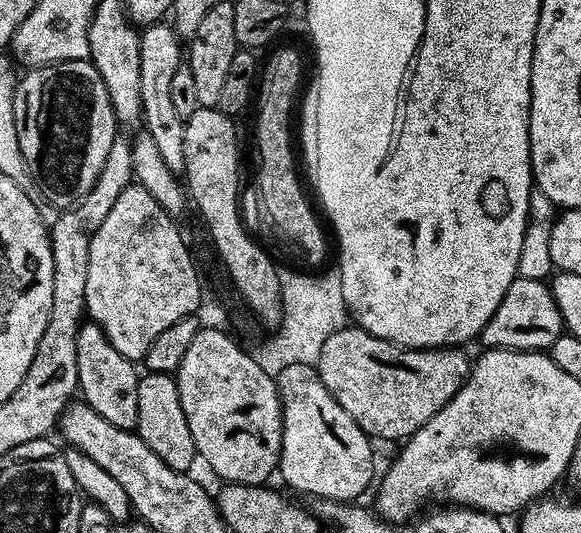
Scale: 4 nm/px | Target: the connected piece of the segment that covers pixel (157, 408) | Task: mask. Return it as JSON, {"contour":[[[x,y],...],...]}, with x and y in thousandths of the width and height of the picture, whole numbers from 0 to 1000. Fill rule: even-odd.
{"contour":[[[250,696],[239,707],[238,720],[238,780],[232,809],[293,874],[301,886],[324,886],[330,869],[339,869],[341,850],[334,837],[334,814],[327,814],[327,792],[320,792],[320,769],[313,769],[313,747],[306,747],[306,724],[303,722],[301,704],[286,698]]]}

